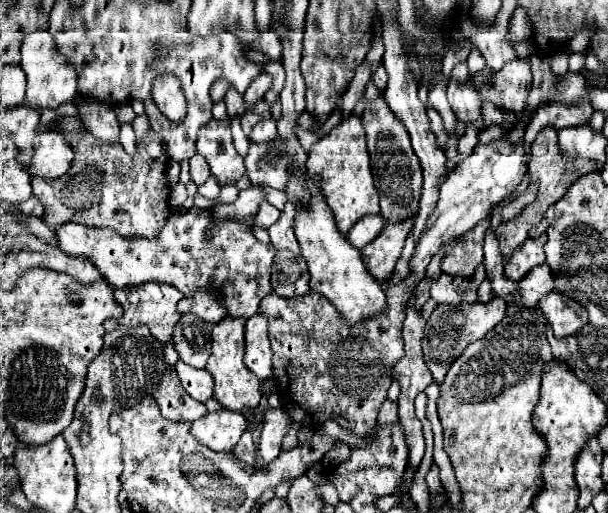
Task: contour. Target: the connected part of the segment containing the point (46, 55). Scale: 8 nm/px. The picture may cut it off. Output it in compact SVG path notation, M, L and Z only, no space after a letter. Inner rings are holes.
M33 31L21 45L21 69L27 75L27 105L33 109L53 109L59 103L73 101L77 95L77 73L67 57L57 53L49 31Z

